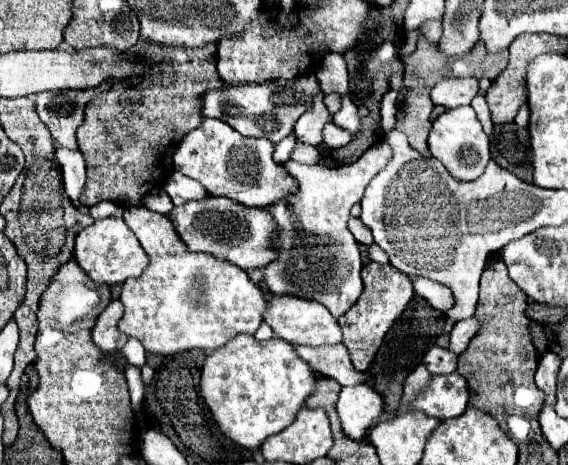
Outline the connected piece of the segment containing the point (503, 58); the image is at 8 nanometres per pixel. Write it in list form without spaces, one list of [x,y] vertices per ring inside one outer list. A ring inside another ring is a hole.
[[[481,39],[477,41],[477,47],[473,47],[471,55],[471,75],[479,77],[487,77],[487,79],[497,79],[499,73],[507,67],[507,49],[499,51],[499,53],[491,53],[487,51],[485,43],[481,43]]]

